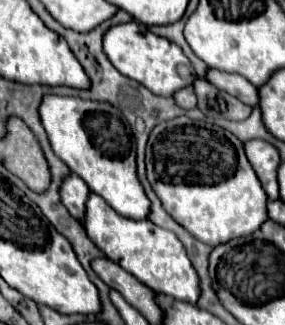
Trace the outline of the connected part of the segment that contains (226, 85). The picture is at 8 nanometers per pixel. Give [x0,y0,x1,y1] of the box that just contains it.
[203,70,257,106]

